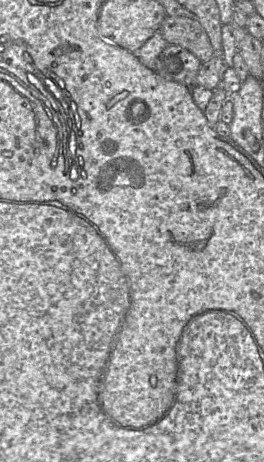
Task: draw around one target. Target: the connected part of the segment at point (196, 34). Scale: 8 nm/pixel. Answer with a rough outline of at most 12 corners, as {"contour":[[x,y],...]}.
{"contour":[[166,16],[158,32],[202,63],[215,55],[194,19]]}

